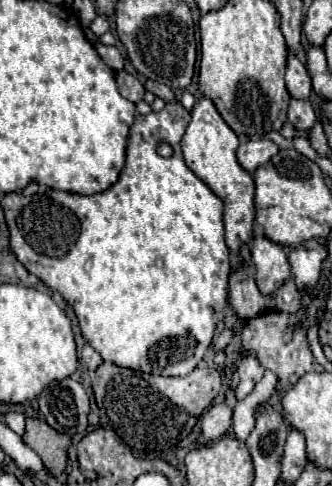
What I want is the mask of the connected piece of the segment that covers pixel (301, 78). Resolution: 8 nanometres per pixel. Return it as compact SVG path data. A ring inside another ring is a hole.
M288 55L288 67L286 67L286 87L290 91L292 97L300 97L302 101L306 101L312 93L312 81L310 81L310 75L304 67L304 63L294 57L294 55Z

